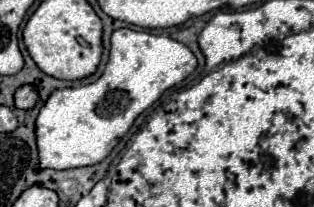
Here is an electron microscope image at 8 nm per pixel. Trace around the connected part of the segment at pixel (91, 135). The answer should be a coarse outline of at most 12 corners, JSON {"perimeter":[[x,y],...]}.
{"perimeter":[[116,29],[98,81],[36,119],[42,169],[100,163],[196,69],[170,37]]}

